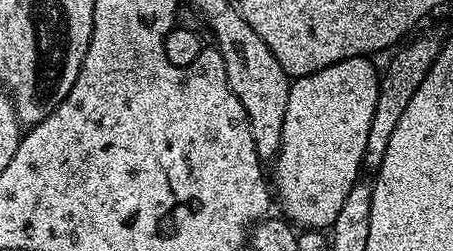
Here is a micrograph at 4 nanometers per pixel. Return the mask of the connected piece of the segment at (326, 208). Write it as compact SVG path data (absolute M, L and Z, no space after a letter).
M368 57L348 58L331 64L314 74L292 79L287 100L287 116L283 116L281 147L276 158L272 159L271 186L275 198L281 201L281 210L294 227L306 230L319 230L332 227L347 192L362 173L364 149L371 129L375 111L379 70L372 66Z

